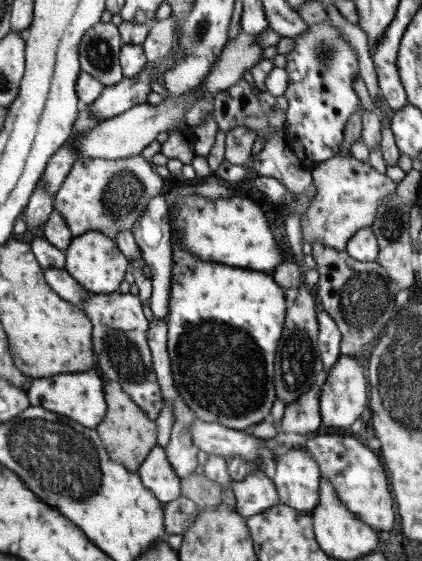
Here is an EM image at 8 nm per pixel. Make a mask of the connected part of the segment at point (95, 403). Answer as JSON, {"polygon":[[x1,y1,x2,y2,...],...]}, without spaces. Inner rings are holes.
{"polygon":[[96,368,76,374,60,373,48,378,33,378,26,393,30,406,40,406,57,415,67,416,89,429,95,429,106,412,103,385]]}

